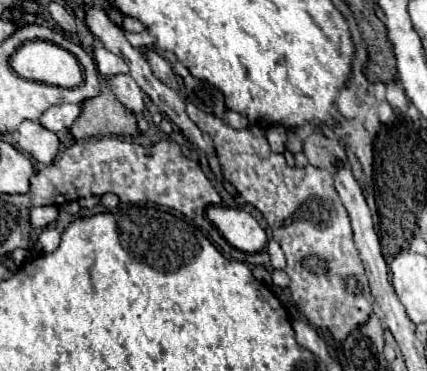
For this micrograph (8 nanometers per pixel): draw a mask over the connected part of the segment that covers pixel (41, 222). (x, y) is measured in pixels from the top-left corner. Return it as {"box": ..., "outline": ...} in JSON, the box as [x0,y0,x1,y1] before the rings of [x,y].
{"box":[29,205,59,229],"outline":[[[55,205],[33,207],[29,214],[29,221],[34,228],[45,229],[59,219],[59,209]]]}

